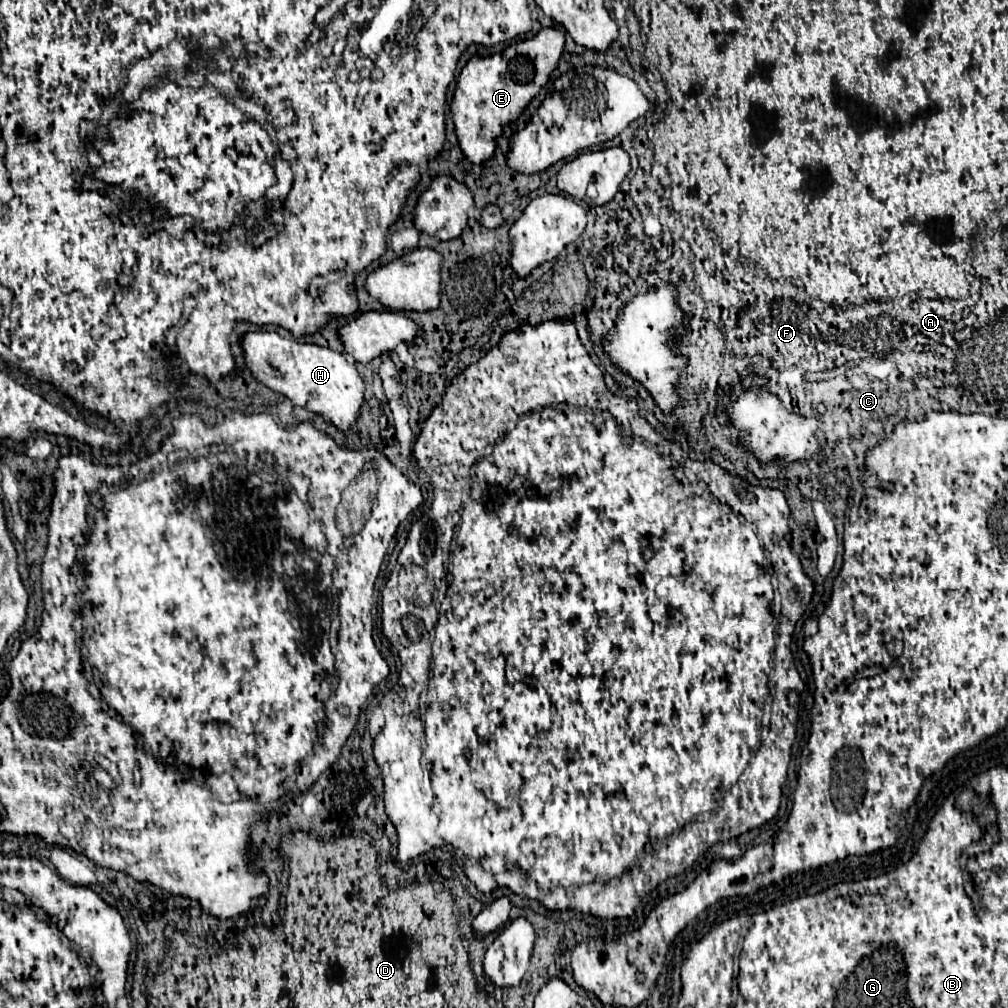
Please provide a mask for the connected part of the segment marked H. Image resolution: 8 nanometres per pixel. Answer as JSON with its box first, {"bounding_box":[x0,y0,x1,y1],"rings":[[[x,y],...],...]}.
{"bounding_box":[241,332,365,432],"rings":[[[247,332],[241,336],[245,366],[251,376],[277,394],[287,396],[295,406],[309,408],[347,432],[359,418],[365,384],[357,368],[341,354],[325,346],[307,344],[297,338],[283,338],[277,332]]]}

